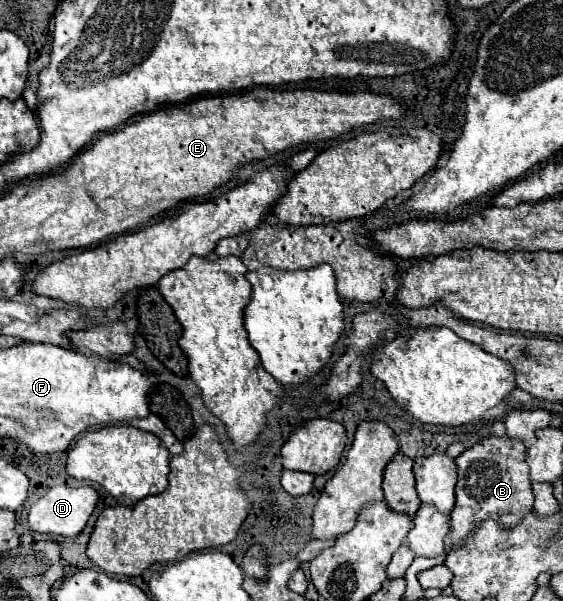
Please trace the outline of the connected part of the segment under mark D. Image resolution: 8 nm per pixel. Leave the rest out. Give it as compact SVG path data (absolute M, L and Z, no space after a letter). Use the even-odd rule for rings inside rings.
M56 485L52 487L44 497L40 497L32 507L30 507L30 513L28 513L28 525L32 531L36 533L42 533L42 535L50 535L50 537L74 537L78 535L94 507L98 503L98 493L96 489L92 489L90 485L82 485L82 487L66 487L66 485Z

